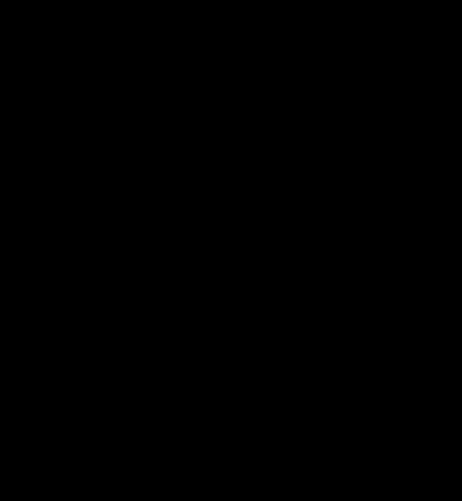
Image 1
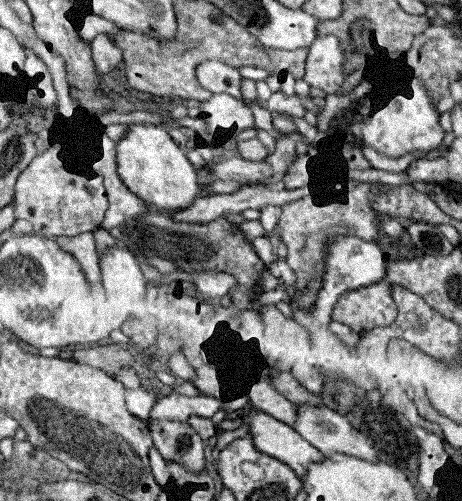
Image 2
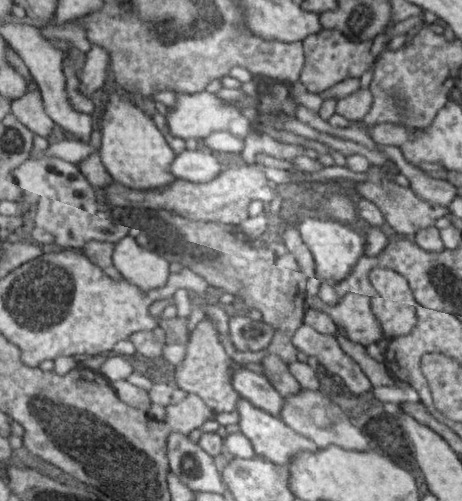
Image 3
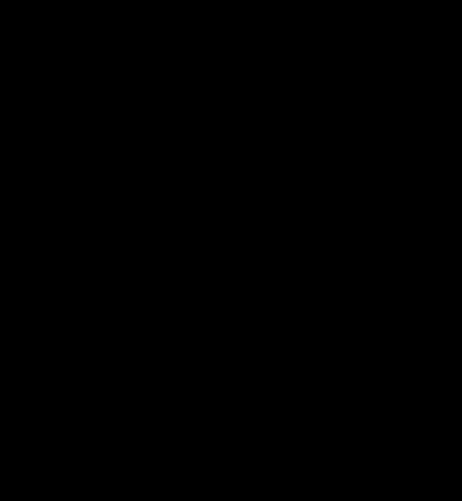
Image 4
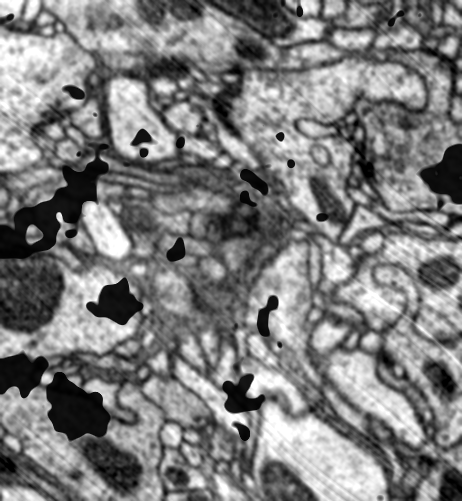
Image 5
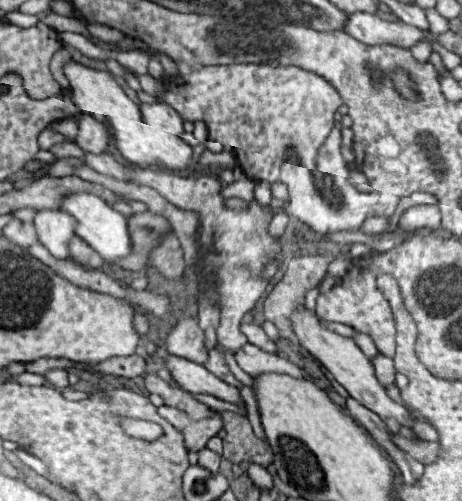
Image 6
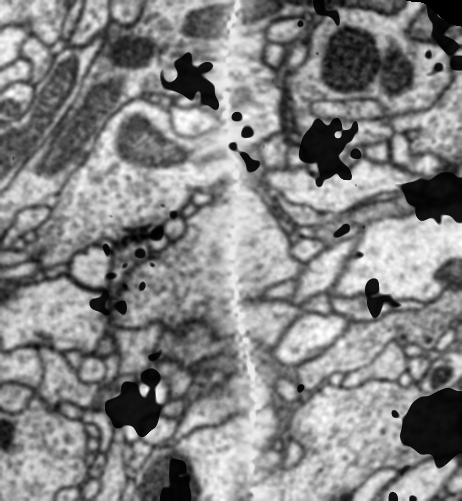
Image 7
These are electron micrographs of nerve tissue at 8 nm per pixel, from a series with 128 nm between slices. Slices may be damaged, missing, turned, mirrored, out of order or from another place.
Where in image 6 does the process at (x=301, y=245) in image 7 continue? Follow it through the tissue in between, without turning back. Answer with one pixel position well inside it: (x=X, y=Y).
(x=255, y=335)

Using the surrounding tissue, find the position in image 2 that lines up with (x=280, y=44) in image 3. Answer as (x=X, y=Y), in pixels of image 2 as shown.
(x=286, y=48)

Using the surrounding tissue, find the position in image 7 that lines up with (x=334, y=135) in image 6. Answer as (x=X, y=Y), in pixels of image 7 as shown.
(x=166, y=107)

